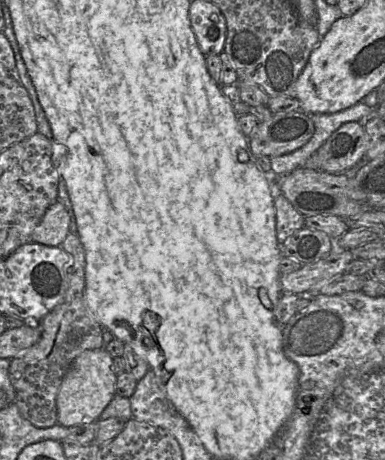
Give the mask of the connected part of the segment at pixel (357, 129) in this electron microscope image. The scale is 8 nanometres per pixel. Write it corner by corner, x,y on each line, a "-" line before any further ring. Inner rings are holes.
359,121
341,125
312,155
313,167
329,173
354,172
367,150
367,135
364,124

